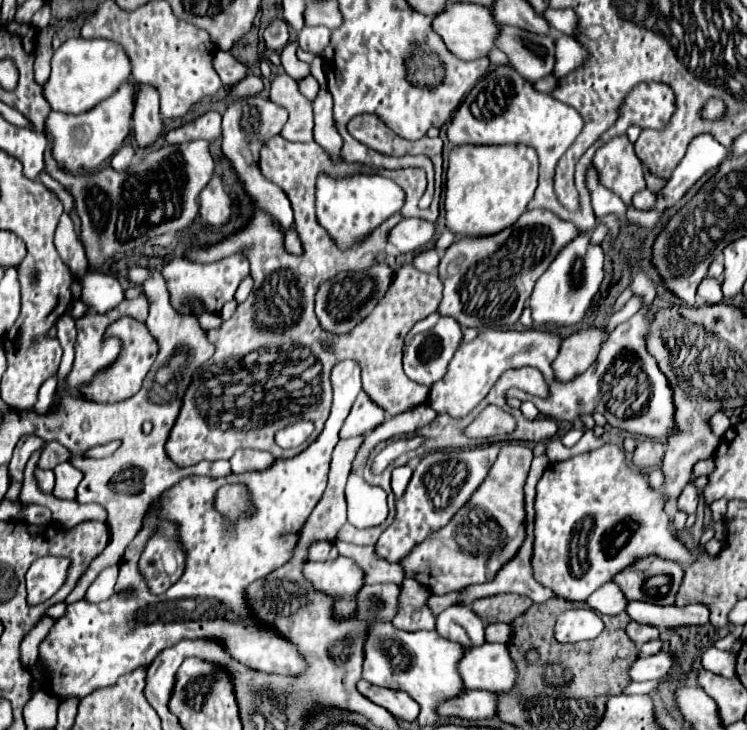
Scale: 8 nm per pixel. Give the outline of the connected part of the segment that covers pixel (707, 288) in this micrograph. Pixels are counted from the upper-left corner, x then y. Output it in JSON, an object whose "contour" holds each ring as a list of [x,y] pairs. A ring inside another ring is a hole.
{"contour":[[[705,277],[699,285],[697,295],[707,301],[707,303],[719,303],[723,301],[723,293],[721,293],[721,281],[713,279],[713,277]]]}

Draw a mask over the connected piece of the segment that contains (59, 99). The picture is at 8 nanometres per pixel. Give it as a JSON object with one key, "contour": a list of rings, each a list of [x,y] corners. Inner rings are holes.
{"contour":[[[67,39],[51,59],[51,77],[43,87],[43,95],[51,109],[63,113],[83,113],[93,109],[103,99],[111,97],[121,83],[131,77],[127,53],[109,39]]]}

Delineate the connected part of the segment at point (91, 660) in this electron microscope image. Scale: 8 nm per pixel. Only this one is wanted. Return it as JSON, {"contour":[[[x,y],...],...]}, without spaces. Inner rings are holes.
{"contour":[[[352,360],[337,363],[331,373],[331,385],[333,407],[325,429],[307,449],[297,453],[297,457],[281,457],[275,459],[269,469],[241,475],[231,473],[223,479],[187,477],[161,495],[159,509],[145,519],[145,525],[125,549],[119,563],[115,595],[103,603],[87,603],[81,599],[67,605],[67,613],[57,619],[41,643],[39,659],[51,669],[51,691],[59,699],[67,695],[85,697],[99,687],[109,687],[121,675],[137,667],[149,667],[163,649],[183,639],[217,641],[229,657],[261,673],[297,675],[305,669],[305,659],[297,653],[297,645],[285,641],[277,629],[269,629],[269,625],[257,621],[247,601],[247,587],[293,557],[299,533],[327,487],[331,453],[339,441],[339,429],[361,391],[359,365]],[[225,483],[245,483],[257,507],[257,513],[249,519],[241,519],[235,529],[229,529],[213,509],[213,495]],[[159,519],[179,525],[179,535],[187,551],[187,567],[183,577],[169,587],[167,593],[153,595],[139,573],[137,559]],[[127,587],[135,589],[135,595],[129,599],[121,597],[121,591]]]}

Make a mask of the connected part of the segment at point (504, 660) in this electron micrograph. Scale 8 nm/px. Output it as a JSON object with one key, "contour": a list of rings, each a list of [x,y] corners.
{"contour":[[[485,643],[467,649],[459,663],[459,671],[467,689],[485,689],[493,693],[507,693],[515,687],[517,667],[501,643]]]}

